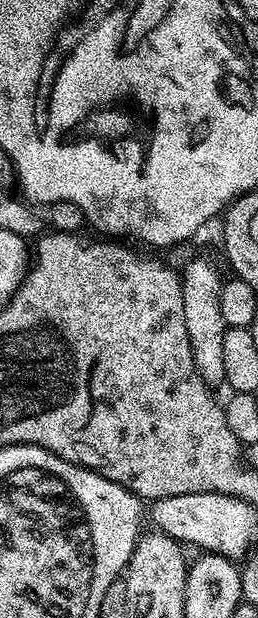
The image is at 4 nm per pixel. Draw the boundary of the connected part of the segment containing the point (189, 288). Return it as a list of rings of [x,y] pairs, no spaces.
[[[189,260],[179,272],[183,294],[183,322],[187,322],[187,338],[191,342],[191,354],[195,358],[197,372],[210,386],[225,384],[223,374],[223,334],[226,326],[219,311],[219,294],[223,276],[209,260]]]

